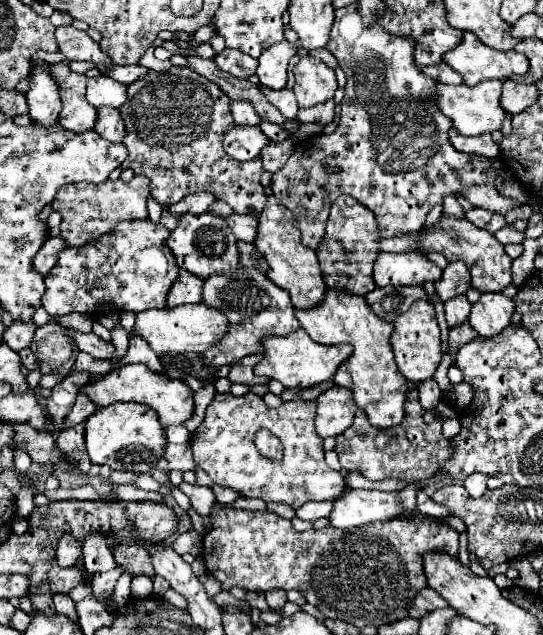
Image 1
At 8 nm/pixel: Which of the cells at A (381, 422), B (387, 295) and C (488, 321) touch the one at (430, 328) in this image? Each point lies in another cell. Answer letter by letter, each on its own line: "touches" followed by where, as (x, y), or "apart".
A: touches (394, 354)
B: touches (408, 309)
C: apart

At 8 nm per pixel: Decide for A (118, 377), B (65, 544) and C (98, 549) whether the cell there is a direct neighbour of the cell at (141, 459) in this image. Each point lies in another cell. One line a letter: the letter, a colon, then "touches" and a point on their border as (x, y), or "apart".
A: touches (136, 403)
B: apart
C: apart

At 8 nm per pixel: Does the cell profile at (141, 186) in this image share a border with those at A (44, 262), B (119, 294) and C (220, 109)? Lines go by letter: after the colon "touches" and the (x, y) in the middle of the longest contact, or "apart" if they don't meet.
A: touches (62, 240)
B: touches (106, 233)
C: touches (148, 180)

